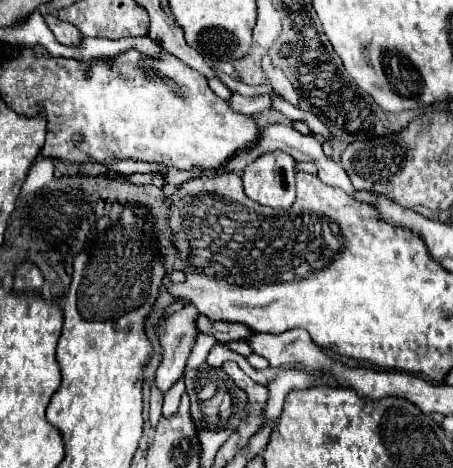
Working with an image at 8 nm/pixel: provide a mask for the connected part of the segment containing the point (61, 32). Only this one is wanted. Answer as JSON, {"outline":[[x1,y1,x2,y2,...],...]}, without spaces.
{"outline":[[45,16,45,22,47,22,47,26,49,26,49,30,55,34,55,38,57,38,57,42,59,44,79,44,81,42,81,34,79,34,79,30,75,28,75,26,71,26,71,24,67,24,67,22,61,22,57,16]]}

